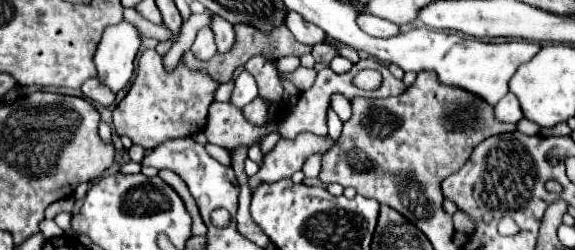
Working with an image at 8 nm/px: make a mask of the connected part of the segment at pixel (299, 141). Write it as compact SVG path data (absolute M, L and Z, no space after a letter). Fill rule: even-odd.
M297 136L295 140L279 140L265 156L259 172L249 178L251 192L255 192L259 184L271 184L293 176L303 168L309 156L325 154L333 144L335 140L331 136Z

